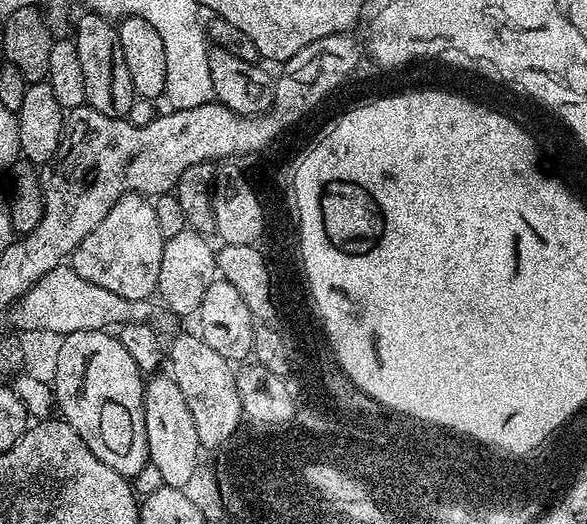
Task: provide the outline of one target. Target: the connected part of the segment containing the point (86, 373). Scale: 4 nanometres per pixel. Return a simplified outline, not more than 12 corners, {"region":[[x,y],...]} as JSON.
{"region":[[114,332],[59,342],[62,420],[134,479],[149,463],[144,374]]}

